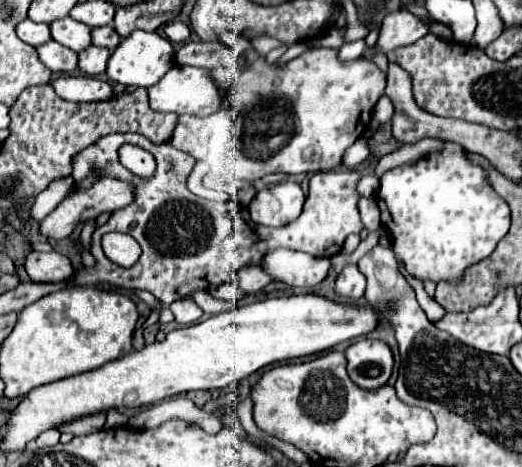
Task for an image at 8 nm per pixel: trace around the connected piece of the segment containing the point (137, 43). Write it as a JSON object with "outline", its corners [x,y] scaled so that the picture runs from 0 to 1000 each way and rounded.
{"outline":[[[257,64],[249,77],[234,81],[234,90],[222,99],[207,128],[203,158],[211,171],[238,180],[238,184],[272,184],[284,188],[295,176],[303,176],[318,150],[333,141],[333,103],[322,81],[299,73],[299,69],[276,69],[276,64]]]}

